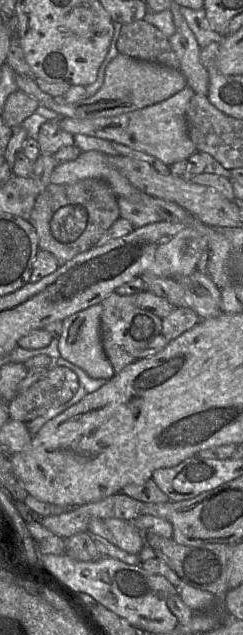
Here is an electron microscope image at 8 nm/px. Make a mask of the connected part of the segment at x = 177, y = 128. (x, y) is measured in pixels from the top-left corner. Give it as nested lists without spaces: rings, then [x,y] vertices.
[[[189,86],[170,98],[132,112],[112,117],[98,117],[91,119],[74,119],[60,117],[60,127],[72,134],[84,134],[117,142],[134,150],[156,157],[164,164],[171,164],[188,159],[197,152],[194,143],[188,135],[186,110],[195,92]]]

